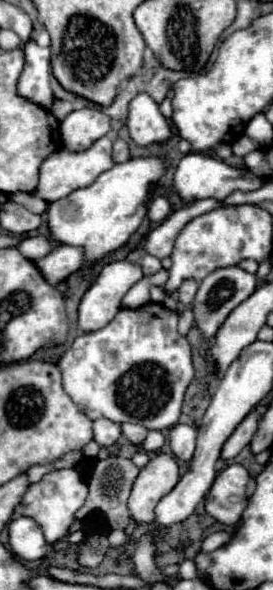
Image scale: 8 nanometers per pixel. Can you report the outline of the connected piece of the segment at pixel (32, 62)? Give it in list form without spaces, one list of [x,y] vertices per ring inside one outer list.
[[[33,38],[23,46],[23,50],[25,50],[25,68],[21,72],[17,90],[23,98],[49,110],[53,106],[53,92],[49,86],[51,50],[39,46]]]

